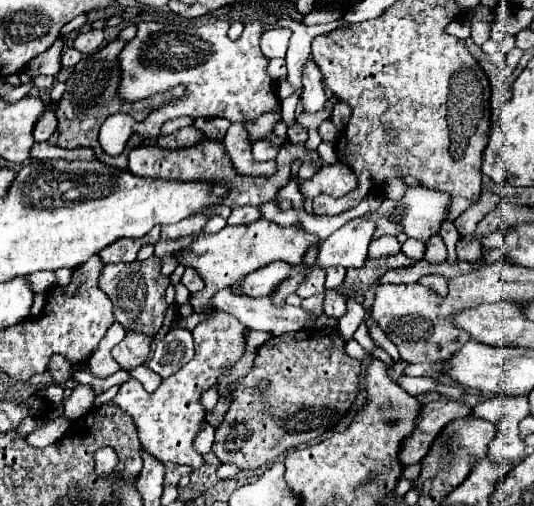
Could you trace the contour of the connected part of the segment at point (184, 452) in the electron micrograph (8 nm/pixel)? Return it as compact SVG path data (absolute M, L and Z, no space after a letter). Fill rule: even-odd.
M215 313L211 321L199 323L193 329L195 357L187 365L183 365L175 375L163 379L163 383L157 387L155 393L148 393L136 379L130 379L119 387L117 395L113 397L113 403L121 411L131 415L139 433L141 447L149 455L153 455L159 461L189 465L193 469L199 469L203 465L203 457L193 449L193 437L197 435L199 423L203 421L205 415L199 397L215 383L225 363L237 361L245 353L243 343L245 331L247 327L243 327L235 317L227 313Z

